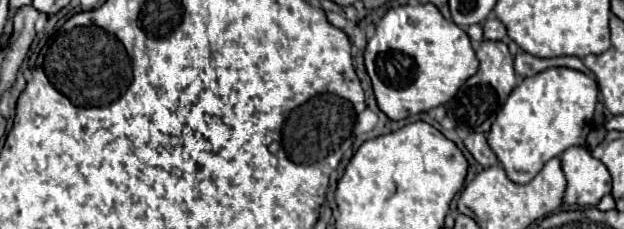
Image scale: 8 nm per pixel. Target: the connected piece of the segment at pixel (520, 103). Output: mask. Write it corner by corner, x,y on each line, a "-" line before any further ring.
550,68
524,78
508,96
488,134
488,144
500,160
506,176
516,184
526,184
550,158
560,156
570,146
584,146
596,102
596,80
578,70

